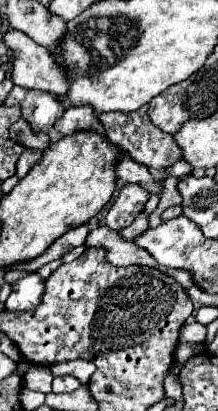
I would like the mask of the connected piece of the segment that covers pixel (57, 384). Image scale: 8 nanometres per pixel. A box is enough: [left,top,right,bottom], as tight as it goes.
[53,375,81,393]

